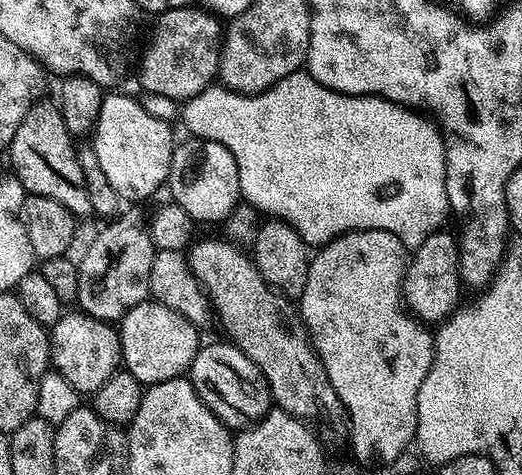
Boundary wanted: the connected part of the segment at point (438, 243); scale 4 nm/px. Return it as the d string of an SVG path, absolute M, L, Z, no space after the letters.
M446 230L432 232L423 238L423 246L412 249L405 265L405 281L401 284L404 303L408 311L422 322L444 321L454 315L461 296L463 281L457 266L459 240Z

